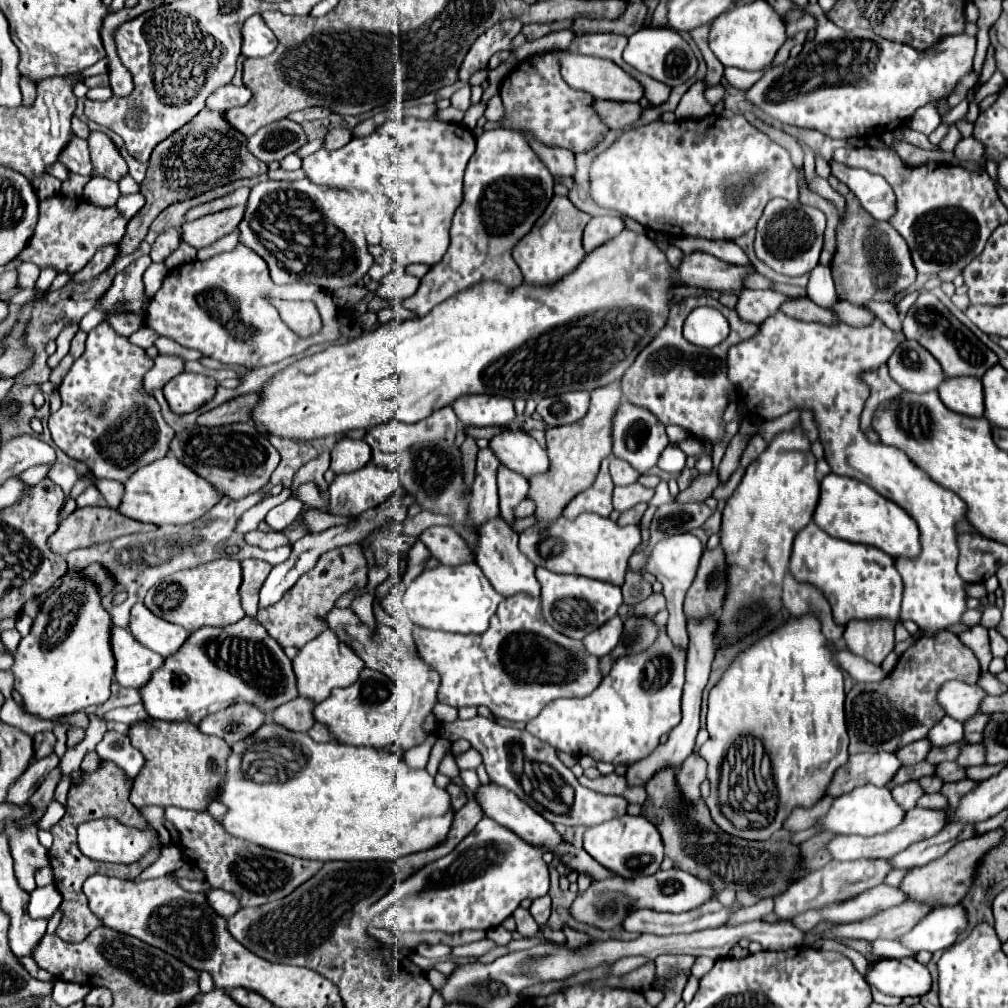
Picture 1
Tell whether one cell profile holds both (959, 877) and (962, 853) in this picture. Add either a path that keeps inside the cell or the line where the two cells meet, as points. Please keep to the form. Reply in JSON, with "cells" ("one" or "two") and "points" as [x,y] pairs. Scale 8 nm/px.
{"cells":"one","points":[[960,865]]}

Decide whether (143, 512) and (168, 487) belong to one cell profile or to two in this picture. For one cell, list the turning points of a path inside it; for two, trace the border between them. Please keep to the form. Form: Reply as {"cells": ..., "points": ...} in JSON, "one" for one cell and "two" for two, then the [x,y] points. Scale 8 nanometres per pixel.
{"cells":"one","points":[[159,502]]}

